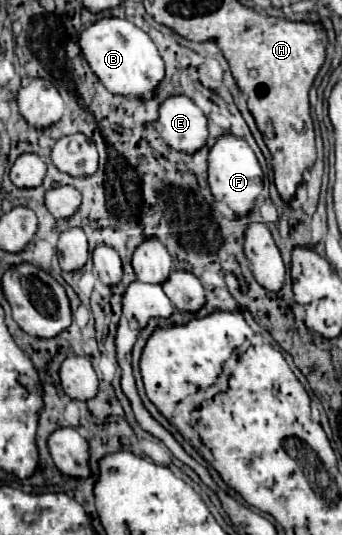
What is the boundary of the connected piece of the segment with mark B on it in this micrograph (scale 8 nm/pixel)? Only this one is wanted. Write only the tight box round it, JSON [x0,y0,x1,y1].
[80,19,164,99]

